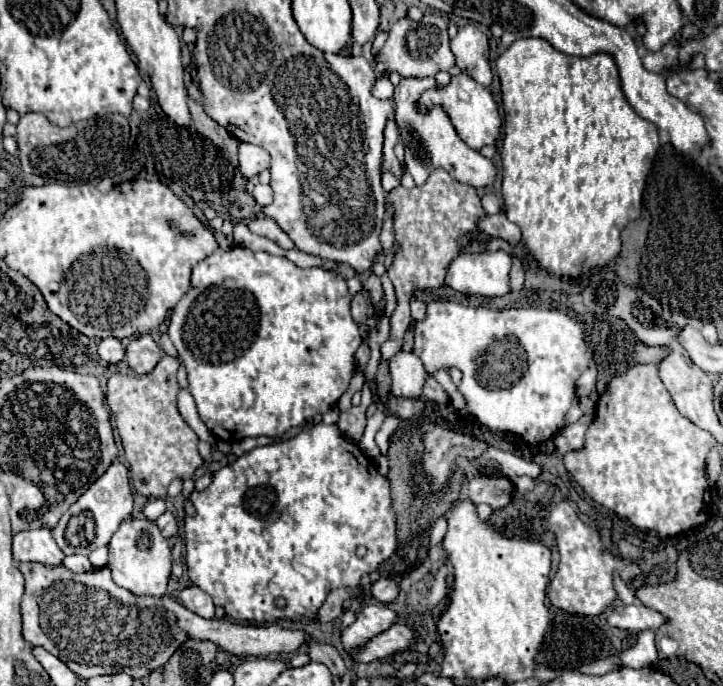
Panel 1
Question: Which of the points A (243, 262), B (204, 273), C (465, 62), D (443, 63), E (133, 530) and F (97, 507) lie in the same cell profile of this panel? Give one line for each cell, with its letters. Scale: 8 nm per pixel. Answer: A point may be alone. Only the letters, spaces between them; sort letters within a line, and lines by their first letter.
A B
C
D
E
F

